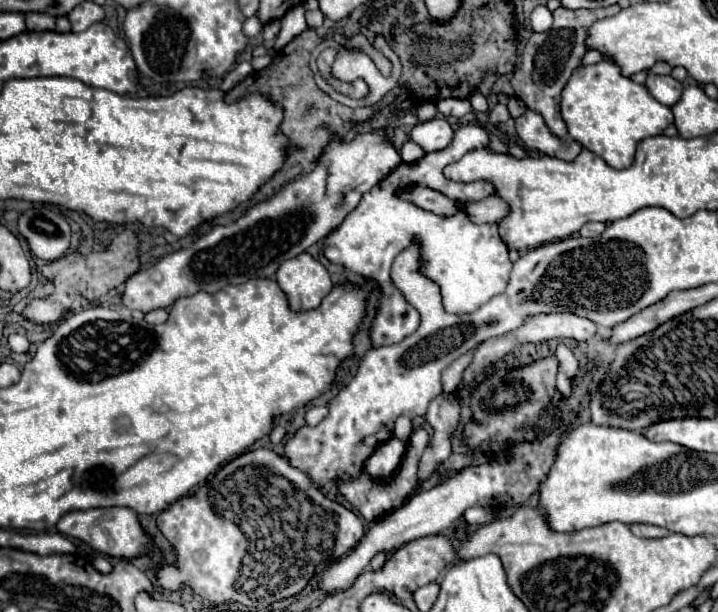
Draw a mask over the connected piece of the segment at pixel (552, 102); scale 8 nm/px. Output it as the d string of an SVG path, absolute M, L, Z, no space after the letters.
M614 3L604 9L566 9L558 7L554 11L552 29L546 33L532 33L522 49L522 63L512 75L512 87L520 99L524 99L526 107L540 113L556 137L566 137L566 123L560 113L560 93L566 87L570 75L576 67L582 65L582 57L586 53L586 39L592 23L612 17L622 9L620 3Z

